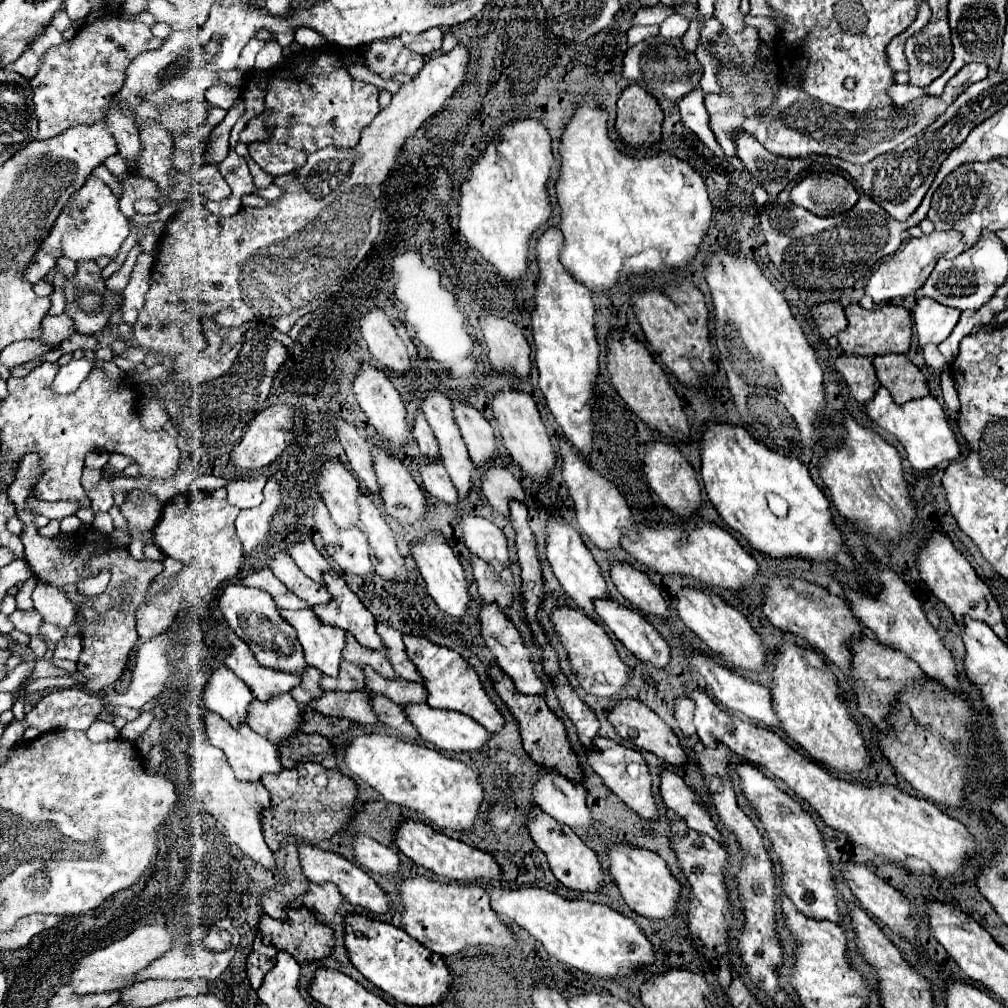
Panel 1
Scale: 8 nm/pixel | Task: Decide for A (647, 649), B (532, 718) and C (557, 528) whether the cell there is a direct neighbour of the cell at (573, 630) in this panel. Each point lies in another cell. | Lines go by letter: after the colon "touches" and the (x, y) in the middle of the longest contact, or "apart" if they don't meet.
A: touches (604, 626)
B: apart
C: touches (586, 613)

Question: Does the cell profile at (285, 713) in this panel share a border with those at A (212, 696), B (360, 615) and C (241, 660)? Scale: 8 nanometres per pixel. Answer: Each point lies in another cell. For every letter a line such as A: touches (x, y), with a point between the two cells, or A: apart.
A: touches (247, 710)
B: apart
C: touches (271, 695)

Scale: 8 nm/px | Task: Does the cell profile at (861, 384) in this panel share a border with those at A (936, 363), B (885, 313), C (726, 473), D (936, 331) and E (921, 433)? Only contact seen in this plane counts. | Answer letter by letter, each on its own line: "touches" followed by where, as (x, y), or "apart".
A: apart
B: touches (858, 354)
C: apart
D: apart
E: touches (874, 395)

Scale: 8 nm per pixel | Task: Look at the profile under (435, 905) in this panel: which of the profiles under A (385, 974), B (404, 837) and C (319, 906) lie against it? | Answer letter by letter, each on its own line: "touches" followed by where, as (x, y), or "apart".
A: touches (421, 943)
B: touches (457, 881)
C: apart

